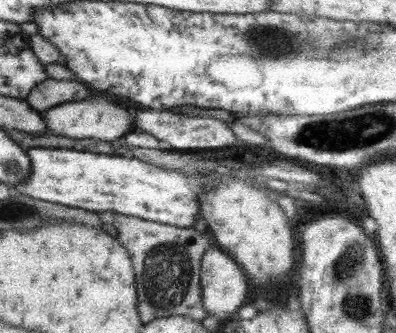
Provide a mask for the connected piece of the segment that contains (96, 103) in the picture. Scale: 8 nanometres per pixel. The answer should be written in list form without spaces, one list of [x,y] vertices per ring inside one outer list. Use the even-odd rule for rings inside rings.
[[[90,95],[87,99],[59,104],[57,107],[42,113],[47,129],[55,135],[63,135],[73,139],[99,139],[99,141],[115,141],[135,130],[133,127],[134,109],[128,104],[122,105],[108,101],[99,95]]]

